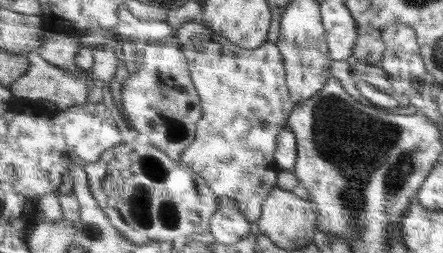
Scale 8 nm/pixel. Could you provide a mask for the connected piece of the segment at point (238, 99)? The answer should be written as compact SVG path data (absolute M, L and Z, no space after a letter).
M193 20L184 23L177 30L177 39L186 58L191 82L200 98L203 116L196 124L194 141L184 152L179 162L189 166L202 184L207 184L220 204L222 198L230 198L238 204L238 210L249 220L255 222L261 215L261 207L266 196L277 186L278 168L274 153L277 138L284 129L288 116L296 105L290 98L286 85L283 59L275 43L266 41L255 49L245 49L234 42L216 34Z

